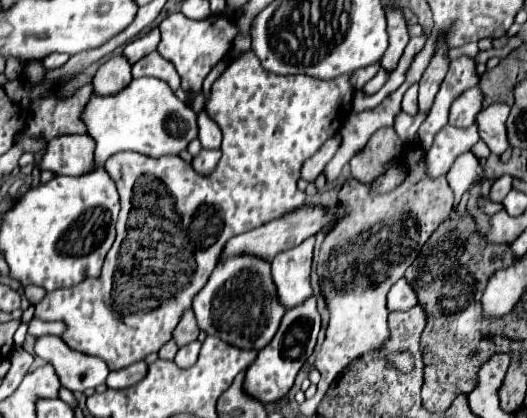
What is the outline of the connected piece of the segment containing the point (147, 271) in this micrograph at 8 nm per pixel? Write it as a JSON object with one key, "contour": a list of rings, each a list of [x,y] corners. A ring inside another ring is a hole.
{"contour":[[[251,49],[241,53],[213,83],[205,105],[207,115],[223,131],[223,157],[217,169],[203,177],[177,155],[159,159],[131,151],[111,155],[105,167],[117,181],[121,213],[117,221],[117,239],[107,253],[103,271],[99,277],[85,279],[75,287],[47,293],[43,301],[35,305],[35,317],[65,321],[67,331],[63,333],[63,341],[81,353],[101,357],[109,369],[127,367],[141,361],[147,353],[159,351],[159,347],[171,339],[181,313],[191,307],[193,297],[207,283],[227,239],[279,219],[287,215],[287,211],[295,211],[303,205],[303,191],[297,189],[301,165],[339,131],[351,111],[351,99],[353,87],[349,85],[349,75],[339,75],[329,81],[307,75],[275,75],[263,69],[259,57]],[[143,181],[161,183],[161,187],[143,195],[141,209],[137,199],[135,209],[135,183]]]}

